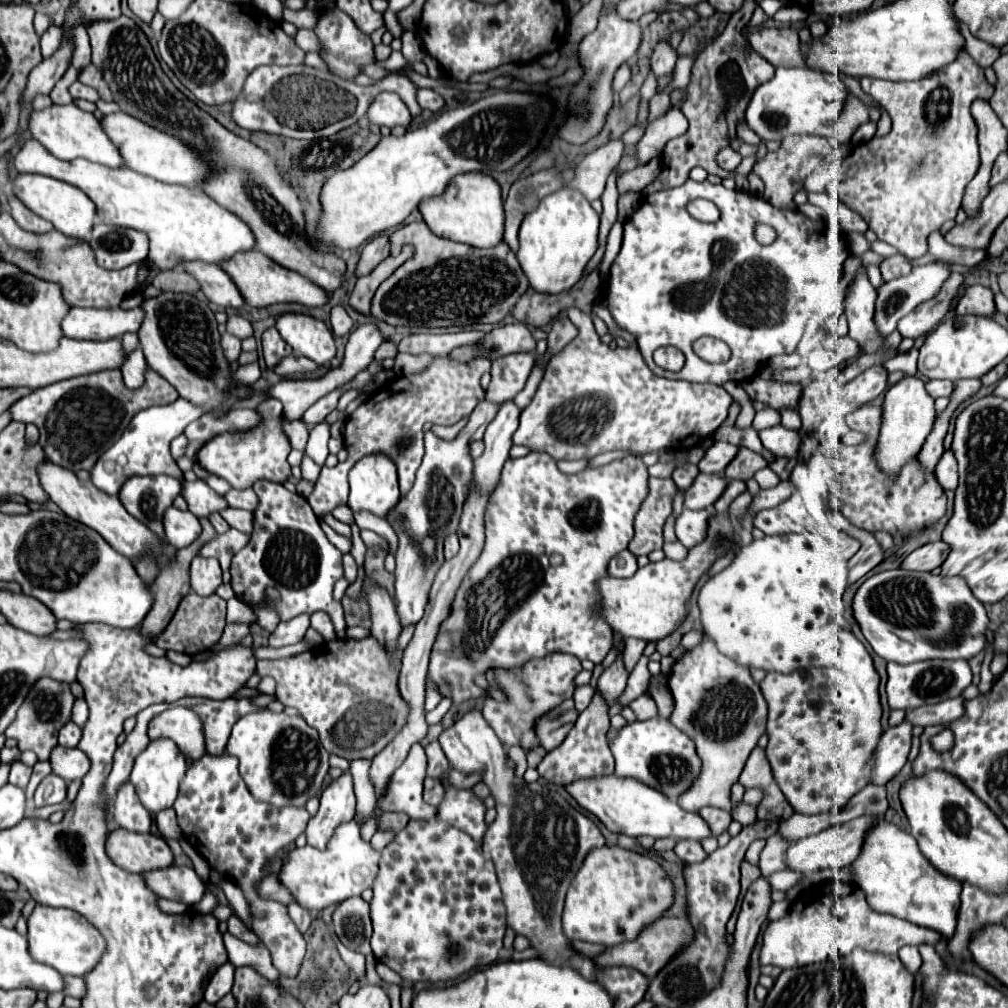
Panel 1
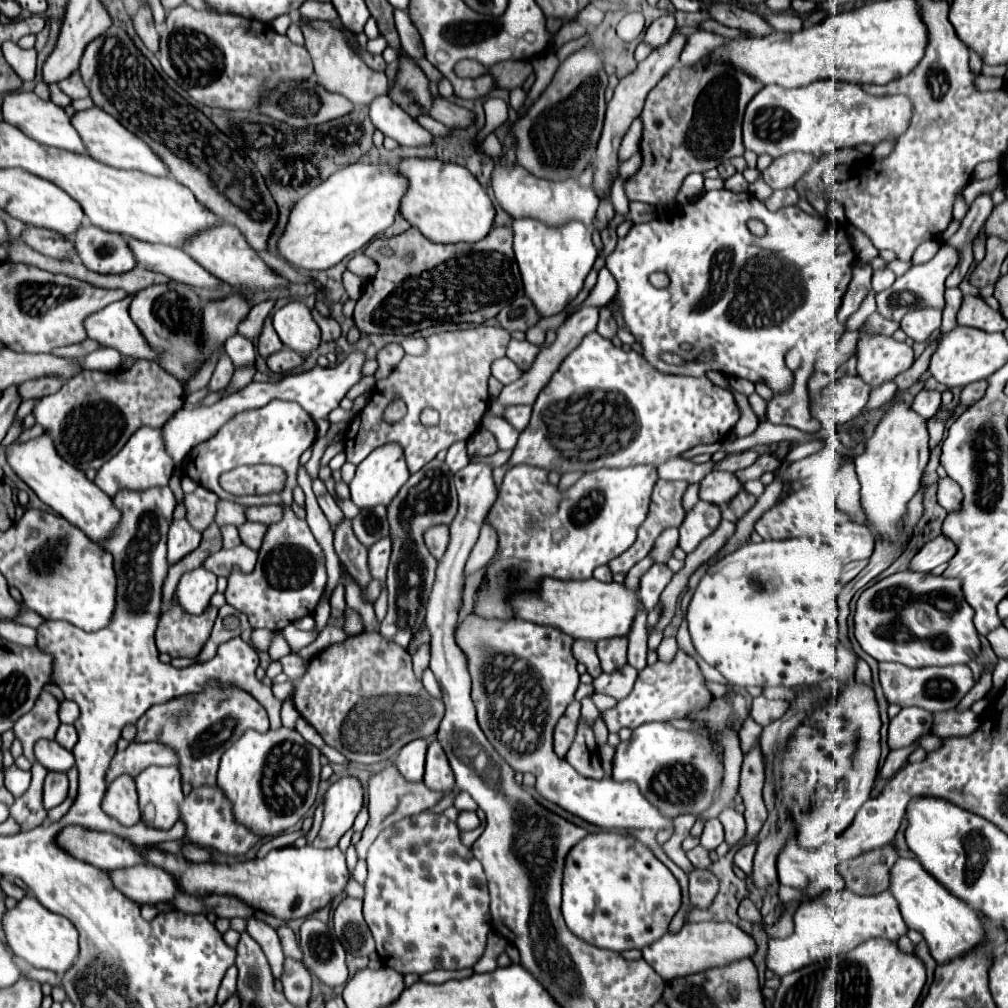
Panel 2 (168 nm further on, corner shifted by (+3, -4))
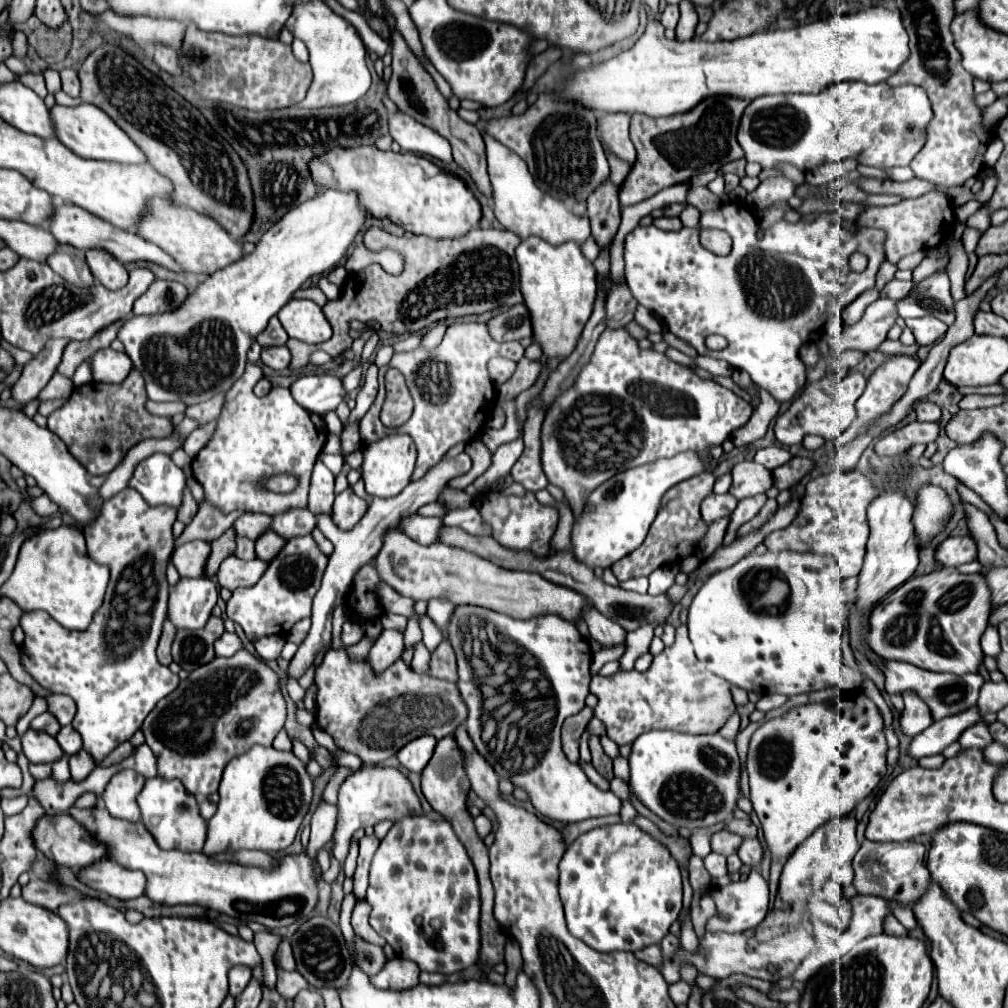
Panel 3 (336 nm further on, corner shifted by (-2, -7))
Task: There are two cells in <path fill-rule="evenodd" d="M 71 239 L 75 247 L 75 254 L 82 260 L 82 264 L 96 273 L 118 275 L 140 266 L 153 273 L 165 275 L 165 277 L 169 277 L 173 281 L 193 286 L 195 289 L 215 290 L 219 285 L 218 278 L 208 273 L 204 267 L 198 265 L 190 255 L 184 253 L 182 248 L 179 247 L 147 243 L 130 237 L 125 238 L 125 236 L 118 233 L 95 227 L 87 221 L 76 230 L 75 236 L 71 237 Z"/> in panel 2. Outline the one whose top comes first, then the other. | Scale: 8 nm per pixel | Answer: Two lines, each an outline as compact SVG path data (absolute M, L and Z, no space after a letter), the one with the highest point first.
M85 221L71 239L75 254L90 271L118 275L137 266L123 235L108 232Z
M130 237L126 238L126 242L134 255L136 265L143 269L160 273L195 289L215 290L219 285L218 278L198 265L182 248L147 243Z

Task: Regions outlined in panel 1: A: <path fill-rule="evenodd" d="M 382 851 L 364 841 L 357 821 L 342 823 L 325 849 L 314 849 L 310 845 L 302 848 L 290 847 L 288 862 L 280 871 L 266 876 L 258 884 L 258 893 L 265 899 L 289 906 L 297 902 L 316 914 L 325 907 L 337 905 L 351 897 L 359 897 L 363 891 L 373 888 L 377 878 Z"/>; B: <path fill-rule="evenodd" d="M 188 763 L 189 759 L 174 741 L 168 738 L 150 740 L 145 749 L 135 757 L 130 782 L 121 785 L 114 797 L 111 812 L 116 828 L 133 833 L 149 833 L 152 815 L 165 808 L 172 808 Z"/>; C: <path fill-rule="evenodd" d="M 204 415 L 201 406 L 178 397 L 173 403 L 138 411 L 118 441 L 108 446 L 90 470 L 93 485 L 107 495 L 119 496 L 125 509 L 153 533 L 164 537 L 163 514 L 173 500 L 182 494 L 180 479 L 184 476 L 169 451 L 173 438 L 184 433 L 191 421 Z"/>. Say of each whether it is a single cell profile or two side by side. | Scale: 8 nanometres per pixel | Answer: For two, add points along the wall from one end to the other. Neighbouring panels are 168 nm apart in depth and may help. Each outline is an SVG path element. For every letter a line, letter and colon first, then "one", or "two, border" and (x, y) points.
A: two, border (280, 870), (279, 878), (292, 894), (295, 901)
B: two, border (130, 782), (140, 802), (153, 814)
C: two, border (179, 479), (164, 473), (133, 475), (122, 484), (118, 490), (118, 495)

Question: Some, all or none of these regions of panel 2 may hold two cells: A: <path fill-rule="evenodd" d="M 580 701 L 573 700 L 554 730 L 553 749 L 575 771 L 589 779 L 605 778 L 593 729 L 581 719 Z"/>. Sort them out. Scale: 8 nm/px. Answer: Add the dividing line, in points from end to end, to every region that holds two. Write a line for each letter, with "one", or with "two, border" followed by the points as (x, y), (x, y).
A: two, border (581, 719), (578, 722), (573, 741), (565, 757)

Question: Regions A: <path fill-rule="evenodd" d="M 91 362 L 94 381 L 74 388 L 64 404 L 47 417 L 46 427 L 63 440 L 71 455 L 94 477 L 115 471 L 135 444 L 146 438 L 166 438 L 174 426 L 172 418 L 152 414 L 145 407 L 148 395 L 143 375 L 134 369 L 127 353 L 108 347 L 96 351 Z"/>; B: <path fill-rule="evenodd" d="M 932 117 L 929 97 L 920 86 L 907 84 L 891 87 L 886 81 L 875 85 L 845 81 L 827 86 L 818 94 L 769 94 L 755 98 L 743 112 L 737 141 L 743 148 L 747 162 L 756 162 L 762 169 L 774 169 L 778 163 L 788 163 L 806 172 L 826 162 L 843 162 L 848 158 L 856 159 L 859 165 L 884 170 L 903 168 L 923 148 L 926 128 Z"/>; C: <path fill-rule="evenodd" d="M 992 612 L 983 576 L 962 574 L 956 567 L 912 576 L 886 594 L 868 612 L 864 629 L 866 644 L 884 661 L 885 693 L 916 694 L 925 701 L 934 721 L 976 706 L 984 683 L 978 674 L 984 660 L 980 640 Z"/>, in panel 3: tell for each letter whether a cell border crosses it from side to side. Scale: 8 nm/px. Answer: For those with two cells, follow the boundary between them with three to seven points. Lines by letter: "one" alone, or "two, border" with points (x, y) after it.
A: two, border (133, 369), (115, 383), (103, 382), (101, 380), (94, 381)
B: one
C: two, border (884, 661), (895, 659), (924, 669), (957, 675), (977, 672)

